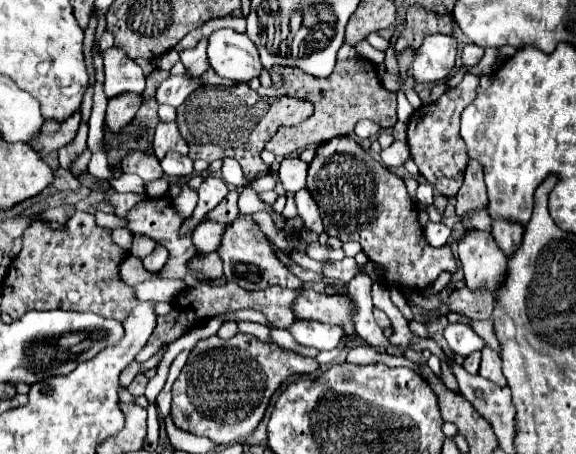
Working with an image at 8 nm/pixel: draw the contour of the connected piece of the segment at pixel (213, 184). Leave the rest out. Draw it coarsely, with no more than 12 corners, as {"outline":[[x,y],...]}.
{"outline":[[208,176],[198,188],[196,218],[202,220],[226,198],[226,184]]}

